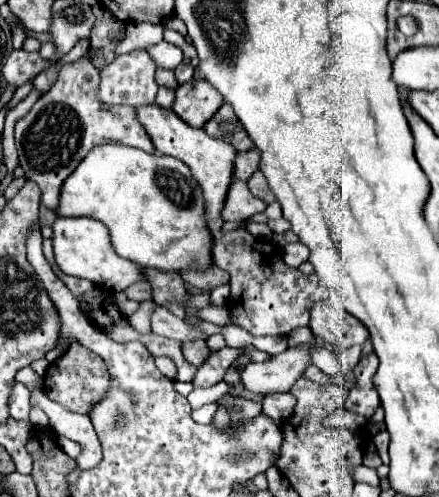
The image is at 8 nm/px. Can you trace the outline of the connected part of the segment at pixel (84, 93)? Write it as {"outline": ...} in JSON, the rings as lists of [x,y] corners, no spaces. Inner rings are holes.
{"outline":[[[80,58],[74,64],[62,66],[58,86],[52,86],[50,92],[42,96],[32,106],[32,110],[16,122],[16,150],[20,156],[20,166],[26,178],[34,180],[40,186],[40,200],[48,210],[58,208],[62,182],[74,172],[74,168],[92,148],[116,142],[140,148],[150,154],[156,152],[150,136],[138,122],[136,110],[130,106],[104,108],[102,104],[98,104],[96,90],[98,70],[92,66],[90,60]]]}

